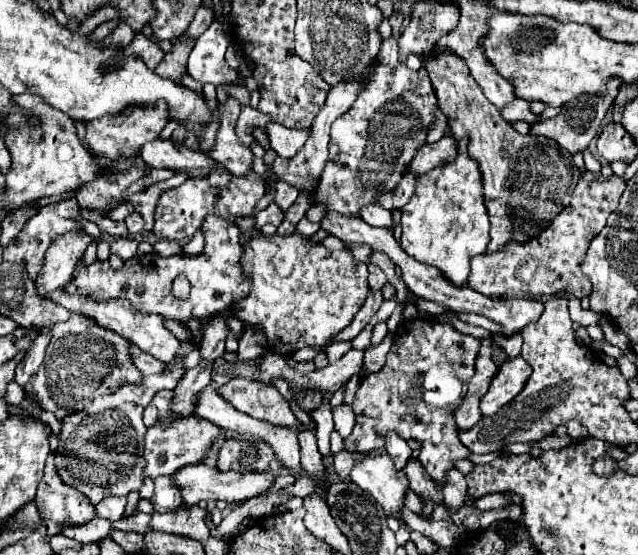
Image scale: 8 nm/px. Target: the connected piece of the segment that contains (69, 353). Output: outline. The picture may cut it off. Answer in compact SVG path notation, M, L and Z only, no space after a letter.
M71 313L65 323L55 323L47 355L37 375L25 385L25 391L41 405L41 409L53 411L61 421L65 415L85 409L95 397L115 393L115 389L131 383L139 383L143 373L131 365L131 343L123 335L97 325L91 317Z

